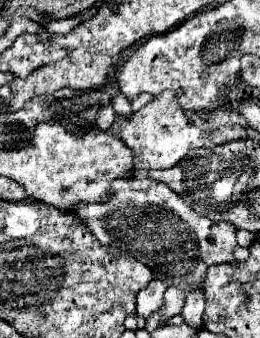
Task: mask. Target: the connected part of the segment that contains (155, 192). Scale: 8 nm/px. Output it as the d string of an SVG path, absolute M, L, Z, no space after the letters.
M134 177L128 181L116 179L112 189L114 195L110 201L80 203L74 213L88 225L100 243L132 253L154 271L154 277L160 277L160 271L166 271L162 277L190 289L204 283L206 269L212 263L234 263L232 251L236 247L236 227L232 227L232 223L202 217L170 187L150 177Z

